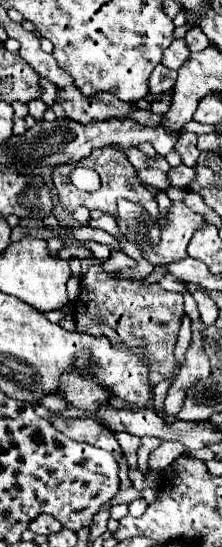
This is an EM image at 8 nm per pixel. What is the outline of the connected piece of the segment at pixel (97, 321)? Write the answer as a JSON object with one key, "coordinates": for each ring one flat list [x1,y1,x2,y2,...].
{"coordinates":[[91,267,81,281,81,293,75,303,77,331,91,335,105,335,115,347,147,347,149,349,149,377,159,383,175,371,175,339,183,317,183,295,159,287,159,283,143,285,137,279,115,279,101,267]]}

